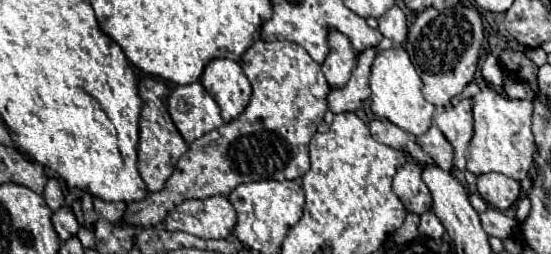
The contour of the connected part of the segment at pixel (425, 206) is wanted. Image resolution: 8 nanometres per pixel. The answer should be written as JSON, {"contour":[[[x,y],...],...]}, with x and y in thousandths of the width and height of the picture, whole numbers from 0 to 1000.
{"contour":[[[737,642],[722,665],[722,681],[715,689],[715,713],[711,713],[711,744],[726,776],[733,815],[759,846],[780,831],[780,807],[784,807],[780,752],[766,713],[762,673],[766,673],[762,650]]]}

